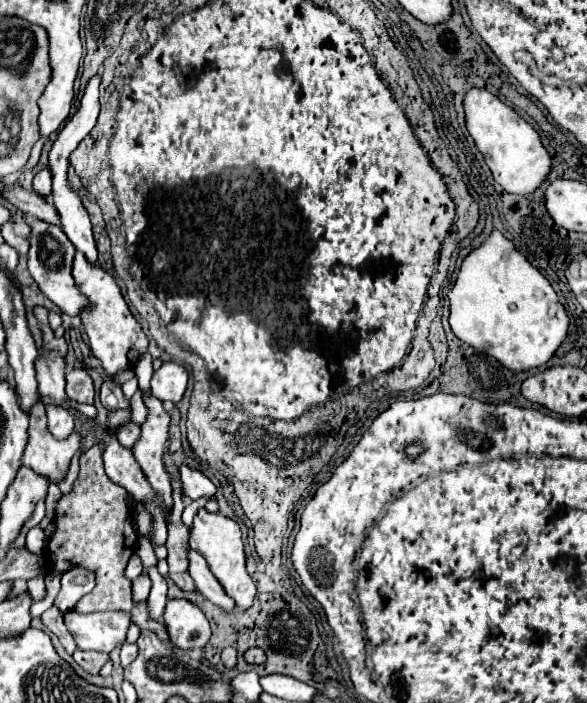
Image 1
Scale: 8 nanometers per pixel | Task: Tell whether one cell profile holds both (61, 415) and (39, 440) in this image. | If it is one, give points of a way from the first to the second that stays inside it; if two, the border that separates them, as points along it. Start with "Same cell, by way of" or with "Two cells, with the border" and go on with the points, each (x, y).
Two cells, with the border (46, 407), (48, 428), (58, 440), (65, 440), (65, 437), (70, 436), (75, 431)

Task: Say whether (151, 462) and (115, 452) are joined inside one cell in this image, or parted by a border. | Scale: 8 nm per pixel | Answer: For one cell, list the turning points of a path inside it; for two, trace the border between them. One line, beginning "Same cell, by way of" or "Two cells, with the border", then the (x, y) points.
Two cells, with the border (132, 449), (136, 460), (142, 467), (142, 472), (144, 472), (148, 482), (157, 492), (155, 500), (152, 500), (151, 503), (144, 503)

